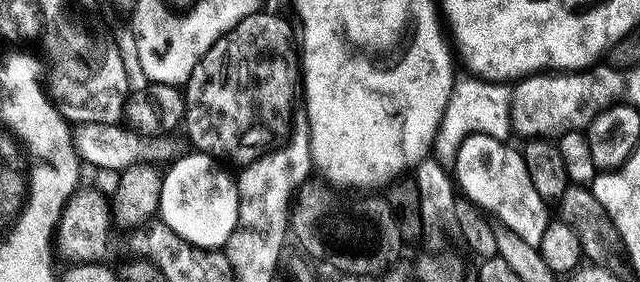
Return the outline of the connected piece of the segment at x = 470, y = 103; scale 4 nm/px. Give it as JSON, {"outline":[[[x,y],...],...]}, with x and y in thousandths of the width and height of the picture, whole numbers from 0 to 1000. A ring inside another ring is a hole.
{"outline":[[[727,259],[722,280],[719,270],[708,298],[708,340],[705,358],[698,358],[698,387],[692,401],[692,429],[683,461],[677,521],[689,521],[689,550],[714,550],[717,514],[723,514],[723,500],[738,479],[759,479],[784,500],[794,496],[797,489],[794,479],[802,465],[802,433],[795,411],[800,351],[802,326],[791,298],[770,294],[766,280],[752,280],[750,270],[738,259]]]}

